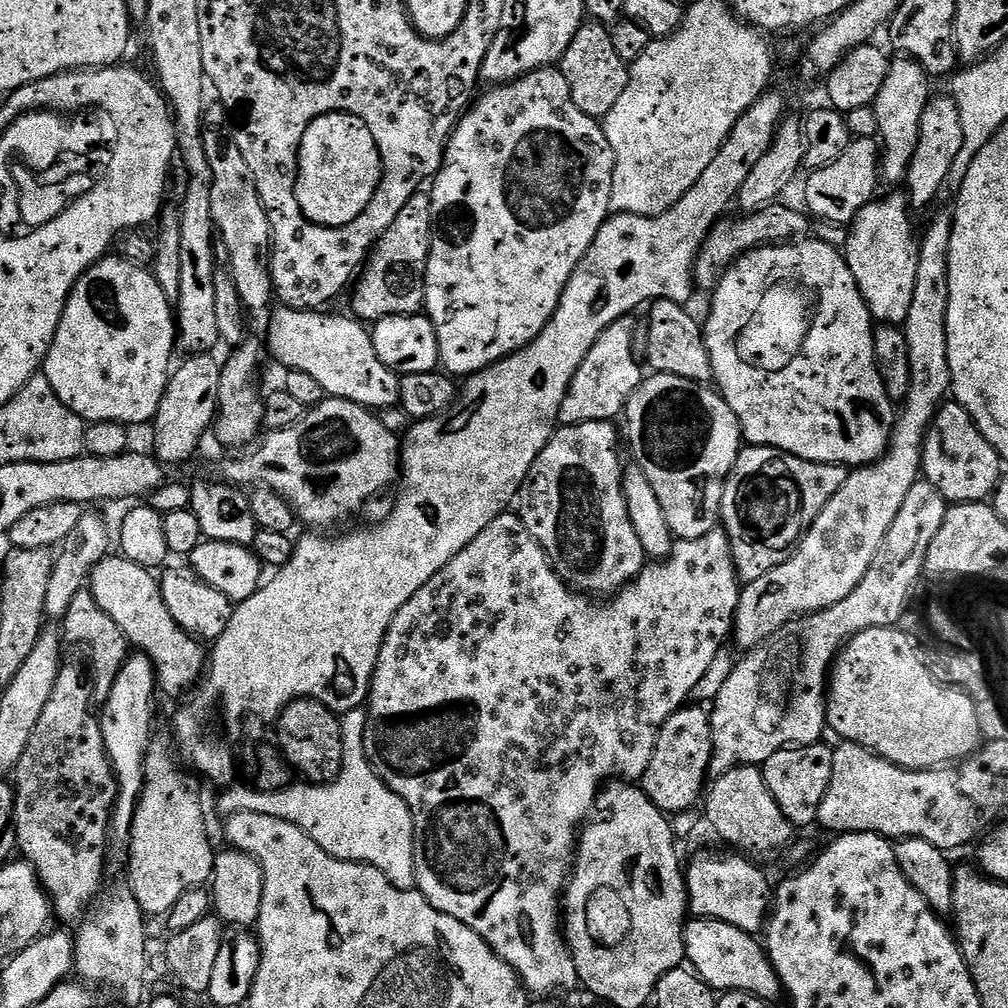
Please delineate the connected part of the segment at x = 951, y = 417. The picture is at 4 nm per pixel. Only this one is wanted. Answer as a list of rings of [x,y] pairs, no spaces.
[[[948,403],[937,411],[931,423],[931,431],[936,431],[936,440],[932,434],[924,438],[923,479],[930,482],[932,488],[952,504],[987,501],[995,493],[996,485],[1000,482],[1001,458],[992,449],[987,438],[977,430],[968,416],[968,411],[960,404]]]

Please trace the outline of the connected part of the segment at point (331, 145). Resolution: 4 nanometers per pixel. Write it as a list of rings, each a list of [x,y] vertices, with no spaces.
[[[353,116],[318,118],[306,130],[300,145],[304,147],[304,176],[332,176],[332,184],[324,188],[324,192],[332,192],[332,228],[344,227],[358,218],[366,210],[374,192],[382,187],[381,177],[385,173],[384,163],[380,161],[380,151],[368,127]]]

